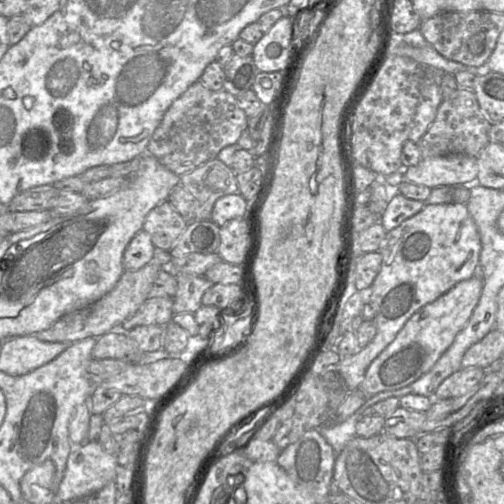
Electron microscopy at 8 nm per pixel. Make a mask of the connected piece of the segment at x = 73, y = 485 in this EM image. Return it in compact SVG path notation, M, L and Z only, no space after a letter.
M97 440L74 445L67 459L66 470L57 493L57 501L65 503L86 498L99 492L109 482L115 481L116 467L117 456L105 451Z

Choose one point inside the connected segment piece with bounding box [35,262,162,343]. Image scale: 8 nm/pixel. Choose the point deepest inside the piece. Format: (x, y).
(108, 313)

